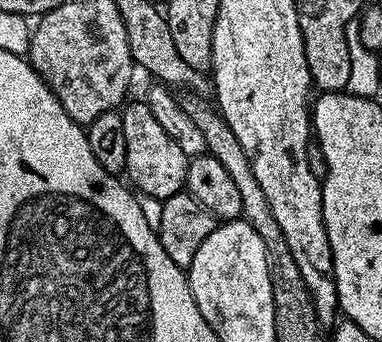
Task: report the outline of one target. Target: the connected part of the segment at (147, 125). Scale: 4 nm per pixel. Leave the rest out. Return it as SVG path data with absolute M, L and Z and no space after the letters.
M128 102L123 105L122 115L122 127L126 136L125 169L131 187L139 194L152 195L161 201L185 191L190 158L182 152L174 139L162 130L150 106L146 102Z

